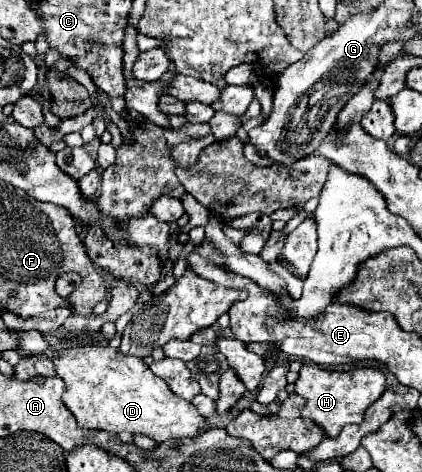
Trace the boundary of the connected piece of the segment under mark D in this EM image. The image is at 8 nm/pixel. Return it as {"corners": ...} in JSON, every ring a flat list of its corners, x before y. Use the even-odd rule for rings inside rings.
{"corners":[[94,345,56,351,54,365,58,377,66,383,64,405,72,411,80,427,102,429,114,435,142,435,154,439,158,445,194,439,204,431,206,417,202,417,190,401,172,395,168,385,152,375,138,357,124,355,108,345]]}

